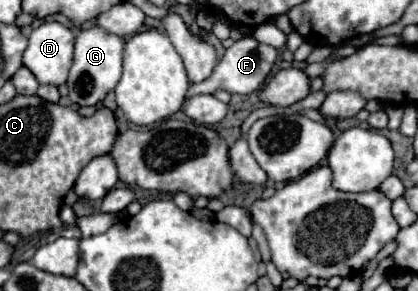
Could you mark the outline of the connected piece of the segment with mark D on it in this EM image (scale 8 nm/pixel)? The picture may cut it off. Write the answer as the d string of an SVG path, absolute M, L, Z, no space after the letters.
M43 22L29 36L29 46L23 52L23 64L33 72L39 84L61 86L73 62L75 34L59 22Z

